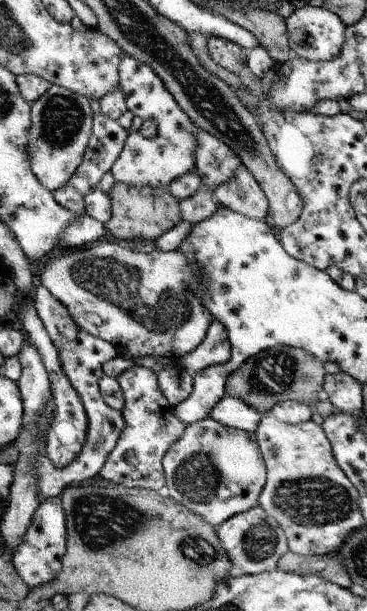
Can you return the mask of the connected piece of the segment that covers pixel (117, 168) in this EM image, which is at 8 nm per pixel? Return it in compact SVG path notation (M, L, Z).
M122 50L120 66L120 89L125 97L126 107L143 121L155 121L156 132L151 138L138 132L127 141L123 154L111 167L116 181L127 184L167 187L176 178L196 168L196 144L198 126L185 114L175 96L164 85L160 76L149 65Z

